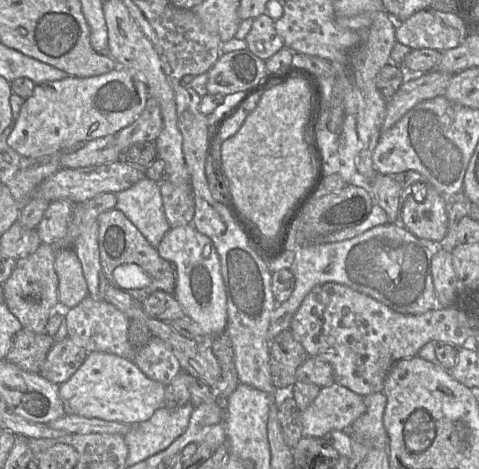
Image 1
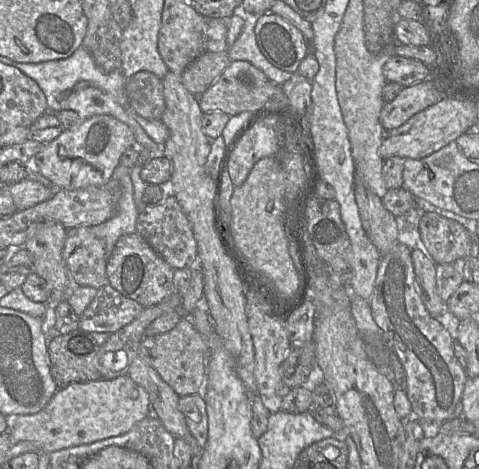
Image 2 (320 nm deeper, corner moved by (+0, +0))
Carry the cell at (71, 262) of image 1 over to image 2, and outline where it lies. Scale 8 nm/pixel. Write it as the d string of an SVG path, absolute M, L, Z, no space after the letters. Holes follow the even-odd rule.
M128 375L78 382L59 388L39 412L10 419L7 433L15 442L33 442L37 447L35 452L54 452L123 435L148 416L149 408L147 391Z

